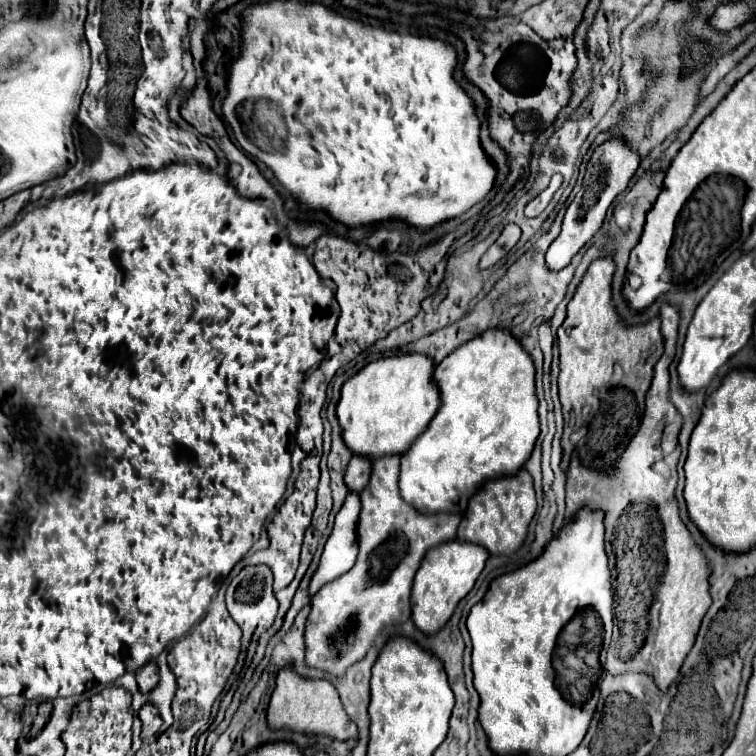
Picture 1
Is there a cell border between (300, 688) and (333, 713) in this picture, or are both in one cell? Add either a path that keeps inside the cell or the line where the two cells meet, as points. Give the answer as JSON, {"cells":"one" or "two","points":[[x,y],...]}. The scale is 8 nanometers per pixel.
{"cells":"one","points":[[317,698]]}

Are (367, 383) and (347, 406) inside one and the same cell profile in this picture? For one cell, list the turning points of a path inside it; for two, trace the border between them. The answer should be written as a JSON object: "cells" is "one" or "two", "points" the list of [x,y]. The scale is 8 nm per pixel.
{"cells":"one","points":[[358,397]]}

